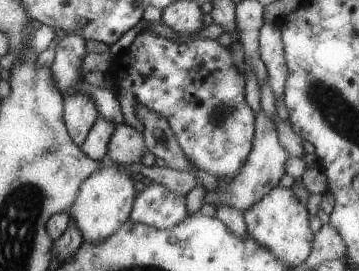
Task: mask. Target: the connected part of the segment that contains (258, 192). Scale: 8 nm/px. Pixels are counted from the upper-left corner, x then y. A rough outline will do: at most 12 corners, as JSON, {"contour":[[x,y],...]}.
{"contour":[[262,109],[246,161],[204,204],[242,214],[278,183],[288,155]]}

